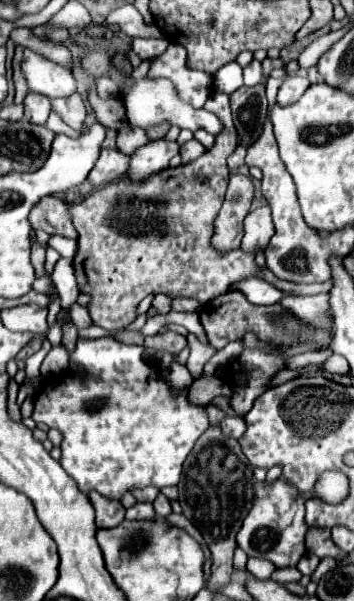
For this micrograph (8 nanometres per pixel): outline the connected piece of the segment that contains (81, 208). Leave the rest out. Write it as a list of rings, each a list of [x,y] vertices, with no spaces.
[[[213,93],[209,97],[209,103],[205,103],[205,109],[215,113],[221,119],[223,131],[215,137],[215,145],[207,153],[203,153],[199,159],[187,165],[179,165],[175,169],[159,171],[145,181],[131,181],[127,177],[121,177],[113,183],[107,183],[101,189],[95,189],[87,199],[69,207],[73,227],[79,233],[77,253],[73,259],[77,287],[79,287],[79,293],[85,293],[91,297],[87,305],[89,315],[93,323],[103,329],[109,329],[109,331],[125,329],[131,321],[135,321],[137,305],[149,293],[167,293],[169,297],[193,297],[203,303],[209,303],[217,295],[225,293],[229,285],[247,277],[259,277],[271,283],[273,287],[277,287],[279,291],[283,291],[285,295],[329,293],[333,287],[331,279],[325,283],[313,283],[313,285],[283,281],[283,279],[277,279],[267,267],[259,267],[251,253],[243,251],[243,255],[223,255],[221,251],[215,251],[215,247],[211,245],[213,221],[221,209],[221,203],[227,191],[227,183],[229,183],[227,157],[237,147],[237,133],[231,121],[227,95]]]

